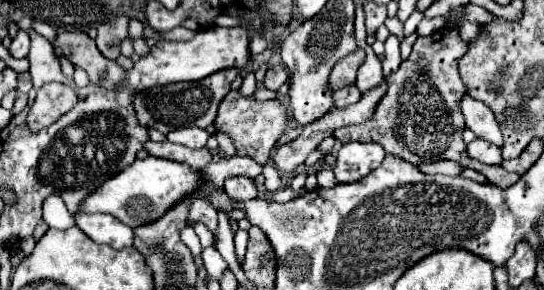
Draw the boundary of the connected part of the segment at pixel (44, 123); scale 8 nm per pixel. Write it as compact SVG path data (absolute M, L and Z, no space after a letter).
M62 83L44 85L38 91L36 101L28 111L26 125L30 127L30 131L46 129L54 121L58 121L64 113L68 113L76 105L76 101L78 101L78 97L70 87L66 87Z

